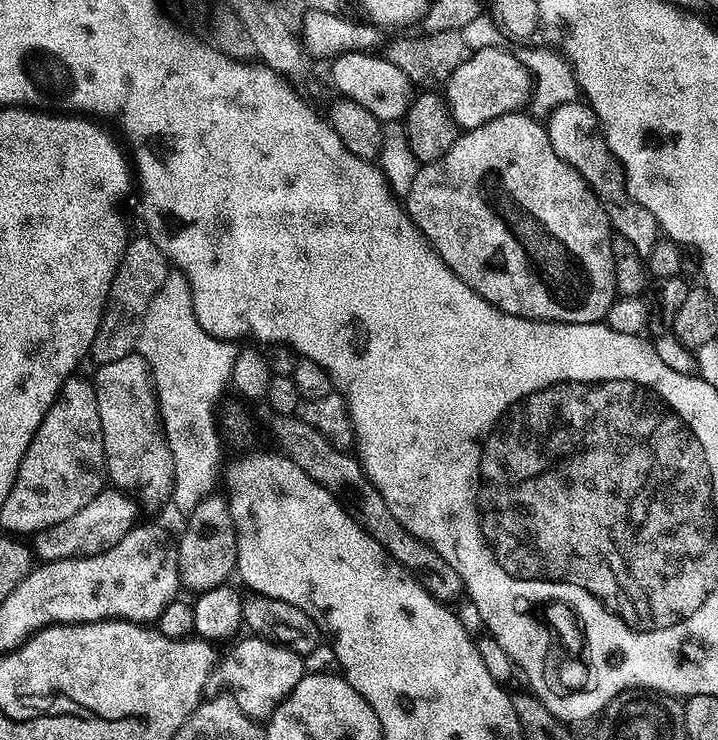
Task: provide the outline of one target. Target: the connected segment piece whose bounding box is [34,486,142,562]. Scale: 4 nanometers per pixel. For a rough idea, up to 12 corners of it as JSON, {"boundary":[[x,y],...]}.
{"boundary":[[105,487],[78,514],[35,533],[44,562],[97,556],[141,519]]}

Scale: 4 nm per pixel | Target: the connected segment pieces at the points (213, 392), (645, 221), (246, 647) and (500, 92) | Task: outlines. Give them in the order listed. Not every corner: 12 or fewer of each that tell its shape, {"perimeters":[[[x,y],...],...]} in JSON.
{"perimeters":[[[183,272],[143,315],[171,503],[213,495],[237,345],[199,325]],[[592,109],[547,117],[554,154],[592,187],[612,231],[648,257],[662,239],[632,199]],[[251,634],[208,676],[264,722],[305,676],[304,658]],[[504,46],[449,78],[448,109],[477,128],[529,103],[532,78]]]}

